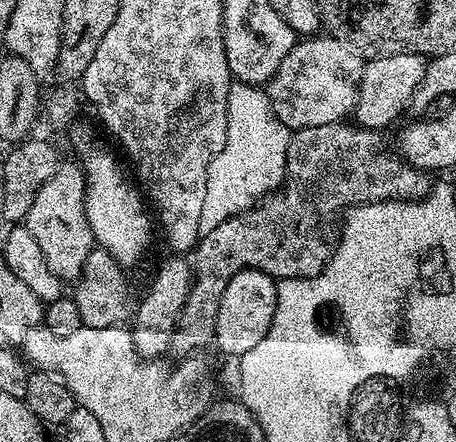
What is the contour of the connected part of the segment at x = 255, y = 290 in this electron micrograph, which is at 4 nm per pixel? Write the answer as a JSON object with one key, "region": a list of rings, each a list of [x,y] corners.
{"region":[[[246,268],[241,274],[237,274],[225,286],[225,294],[221,294],[221,306],[217,310],[217,330],[215,331],[214,347],[219,347],[227,356],[238,358],[243,356],[269,330],[273,322],[273,310],[277,310],[276,281],[263,272],[252,268]]]}

